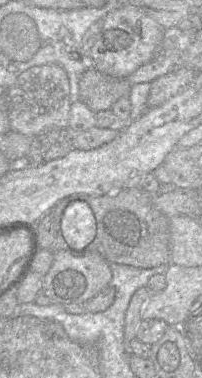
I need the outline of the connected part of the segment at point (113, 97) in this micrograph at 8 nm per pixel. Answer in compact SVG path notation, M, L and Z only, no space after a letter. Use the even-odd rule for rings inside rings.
M93 67L80 77L80 101L95 113L110 110L118 99L129 95L131 87L126 78L111 77Z

